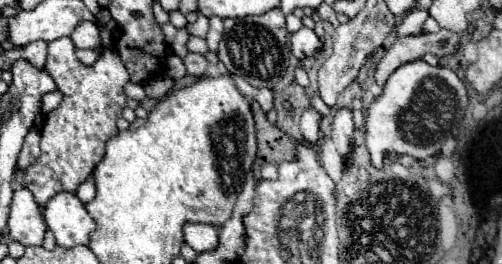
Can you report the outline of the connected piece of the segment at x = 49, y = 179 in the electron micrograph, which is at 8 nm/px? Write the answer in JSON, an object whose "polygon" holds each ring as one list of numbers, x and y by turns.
{"polygon":[[58,38,48,44,44,70,56,82,56,90,62,94,62,104,46,116,42,126,42,156,24,172,26,188,32,190,36,202,42,206,46,206,46,202,60,190,76,192,94,172,94,166,104,156,106,140,118,132,116,120,126,108,124,86,130,82,114,48,104,48,98,60,86,66,76,58,70,38]]}

